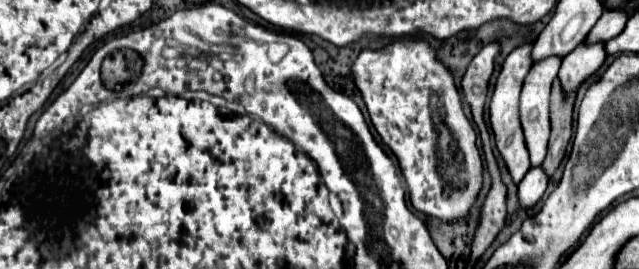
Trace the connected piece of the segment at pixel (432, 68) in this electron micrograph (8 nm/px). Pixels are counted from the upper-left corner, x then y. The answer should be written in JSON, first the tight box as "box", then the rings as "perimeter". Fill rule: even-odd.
{"box":[352,38,482,224],"perimeter":[[[406,38],[378,50],[364,48],[352,64],[352,78],[382,142],[392,144],[390,150],[398,158],[412,206],[448,224],[466,218],[482,190],[482,156],[476,148],[476,130],[464,114],[454,76],[438,60],[438,52],[430,42]],[[446,182],[454,182],[454,190],[446,190]]]}

